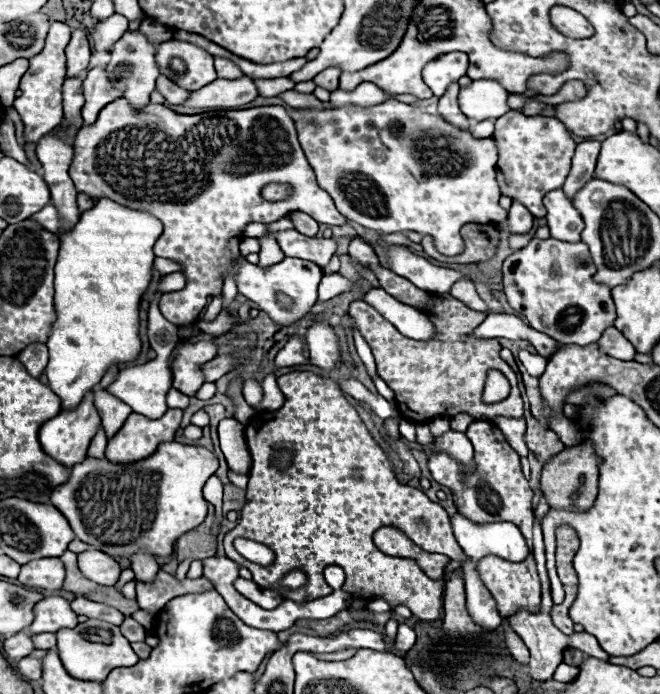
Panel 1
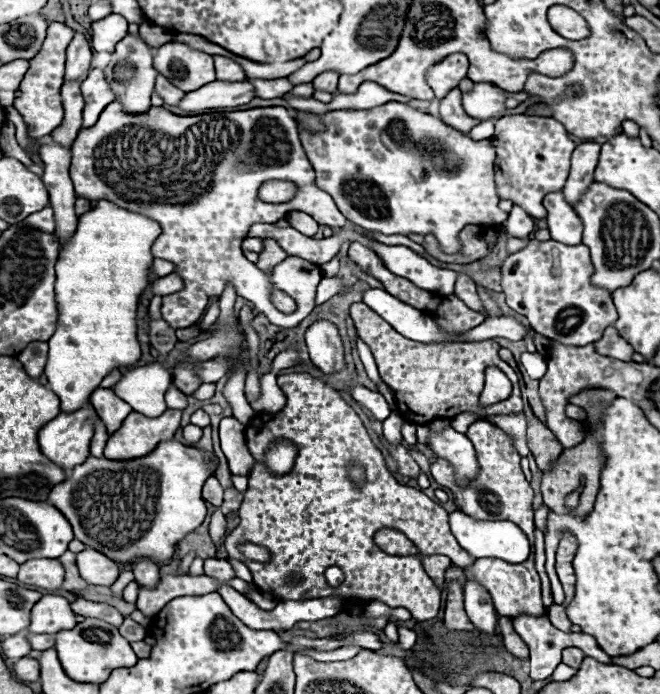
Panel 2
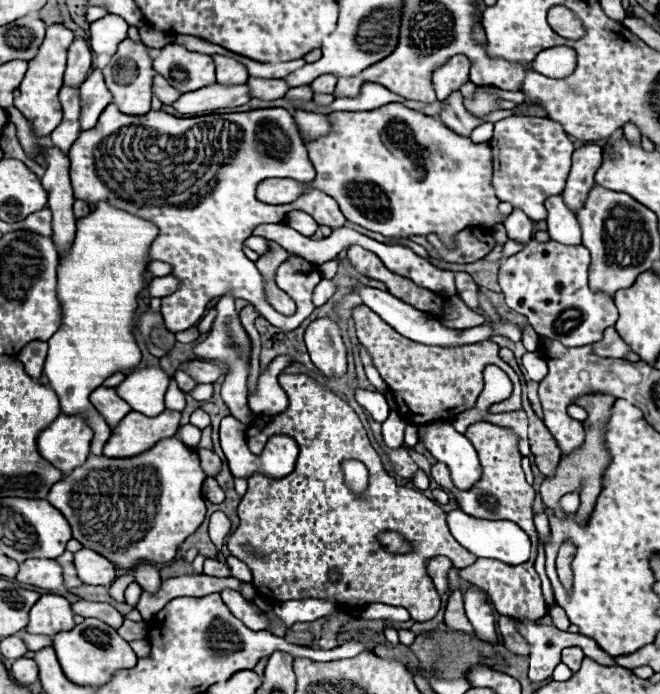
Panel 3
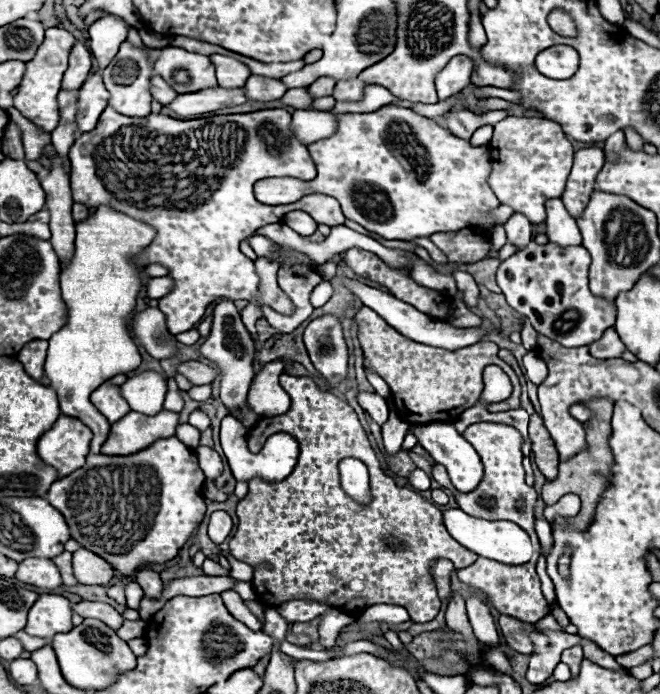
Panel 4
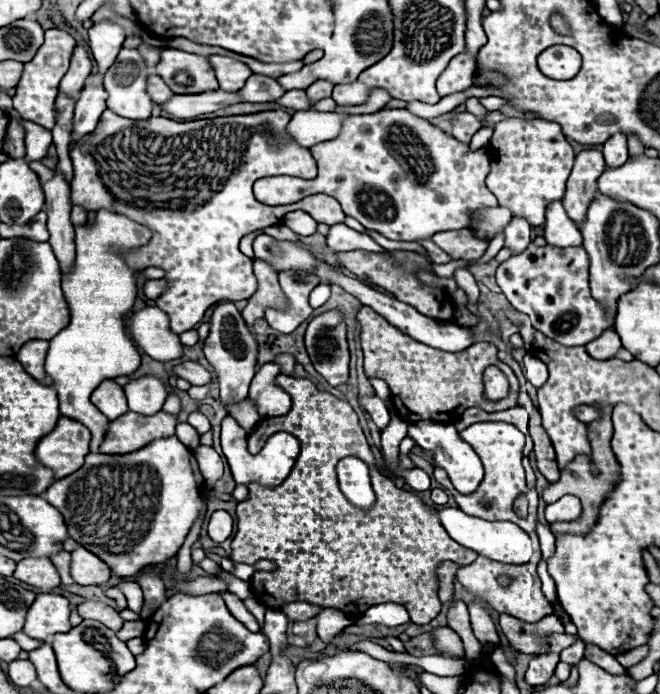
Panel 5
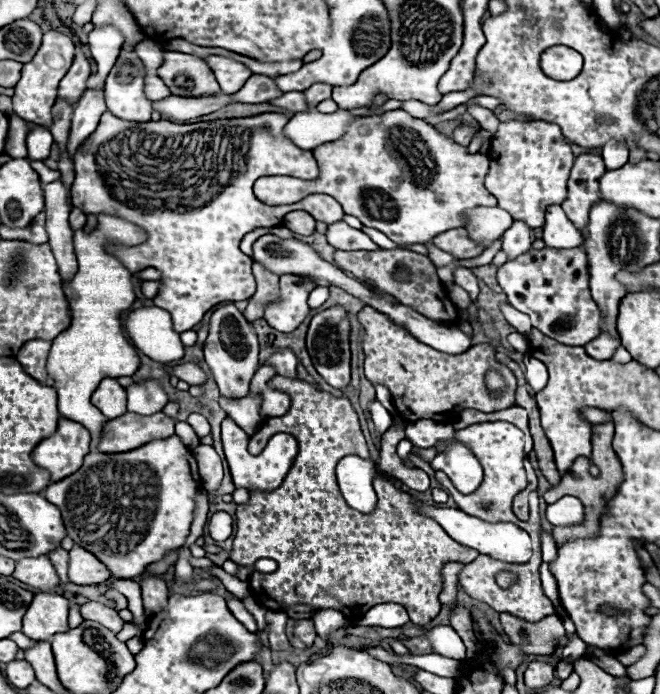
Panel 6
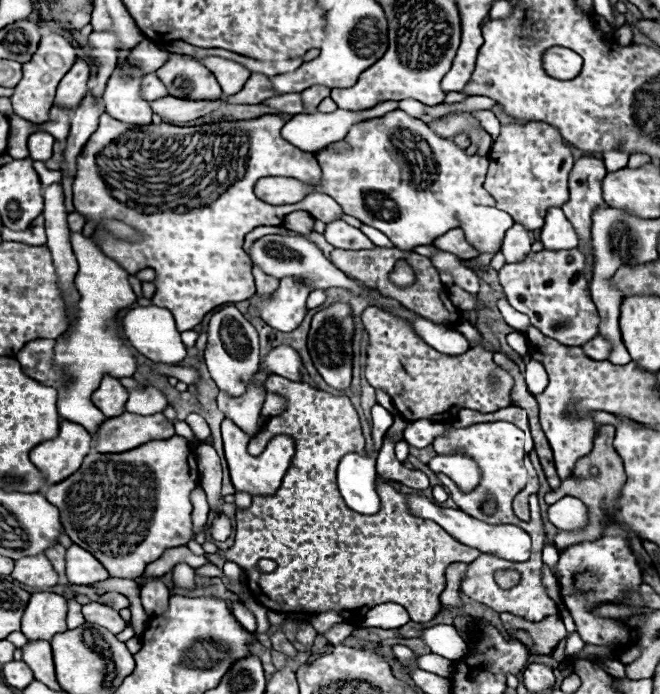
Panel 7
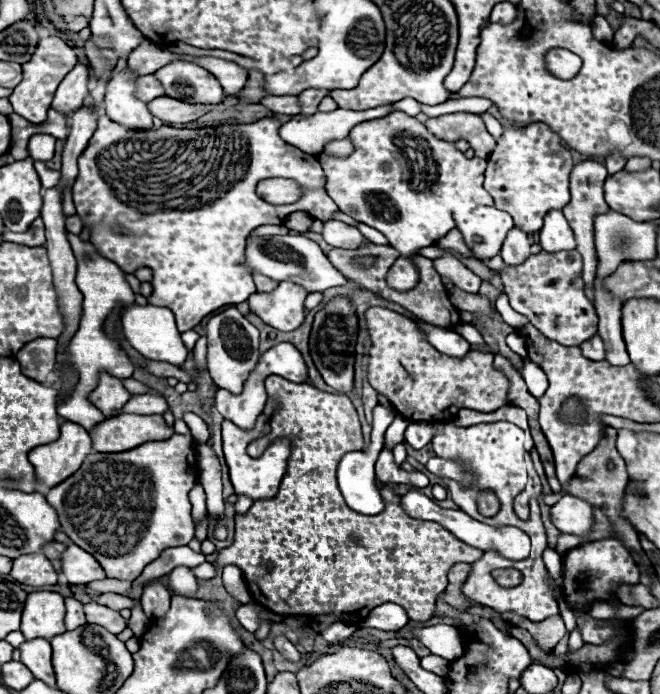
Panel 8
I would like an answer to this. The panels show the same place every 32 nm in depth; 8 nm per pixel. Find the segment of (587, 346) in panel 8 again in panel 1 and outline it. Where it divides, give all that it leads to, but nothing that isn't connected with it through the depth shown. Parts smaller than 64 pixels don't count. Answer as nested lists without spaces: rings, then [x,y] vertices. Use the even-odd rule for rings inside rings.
[[[614,326],[604,332],[604,336],[598,340],[598,346],[604,354],[610,354],[610,356],[620,358],[620,360],[634,360],[634,356],[638,354],[636,348]]]

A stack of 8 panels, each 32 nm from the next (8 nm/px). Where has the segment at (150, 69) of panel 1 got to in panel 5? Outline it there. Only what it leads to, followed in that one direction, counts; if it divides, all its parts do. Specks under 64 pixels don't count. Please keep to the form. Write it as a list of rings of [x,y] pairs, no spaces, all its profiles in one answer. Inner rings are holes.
[[[122,46],[114,64],[104,74],[104,86],[108,92],[108,108],[116,114],[132,120],[146,120],[152,112],[152,100],[146,92],[146,80],[150,68],[136,48]]]

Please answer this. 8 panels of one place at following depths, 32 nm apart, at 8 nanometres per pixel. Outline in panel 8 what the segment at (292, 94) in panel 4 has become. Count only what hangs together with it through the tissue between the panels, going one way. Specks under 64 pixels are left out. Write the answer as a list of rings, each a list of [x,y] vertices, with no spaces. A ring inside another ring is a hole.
[[[266,96],[260,100],[260,104],[264,104],[266,108],[270,108],[276,114],[300,114],[300,104],[298,104],[298,96]]]

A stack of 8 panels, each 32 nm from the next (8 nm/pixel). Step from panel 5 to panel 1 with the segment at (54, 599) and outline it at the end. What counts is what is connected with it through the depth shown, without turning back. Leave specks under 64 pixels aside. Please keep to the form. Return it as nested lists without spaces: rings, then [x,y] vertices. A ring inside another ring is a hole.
[[[48,596],[34,608],[34,622],[30,624],[30,634],[44,634],[44,632],[58,632],[60,628],[74,628],[78,626],[76,612],[70,610],[68,600],[60,596]]]

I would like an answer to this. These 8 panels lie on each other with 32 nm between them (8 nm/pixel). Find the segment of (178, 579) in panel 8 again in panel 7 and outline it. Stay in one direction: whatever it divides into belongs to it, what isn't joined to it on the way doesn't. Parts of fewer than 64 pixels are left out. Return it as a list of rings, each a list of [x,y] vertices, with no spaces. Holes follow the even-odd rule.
[[[176,564],[174,572],[172,572],[172,580],[178,588],[186,588],[186,590],[194,590],[196,582],[194,582],[194,568],[190,568],[188,564]]]

